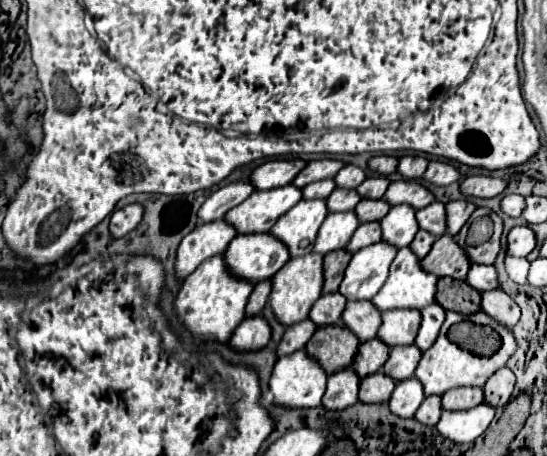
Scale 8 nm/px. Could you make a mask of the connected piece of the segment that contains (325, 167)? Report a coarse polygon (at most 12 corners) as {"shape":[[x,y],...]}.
{"shape":[[334,158],[308,162],[292,180],[298,188],[310,182],[334,178],[344,162]]}

